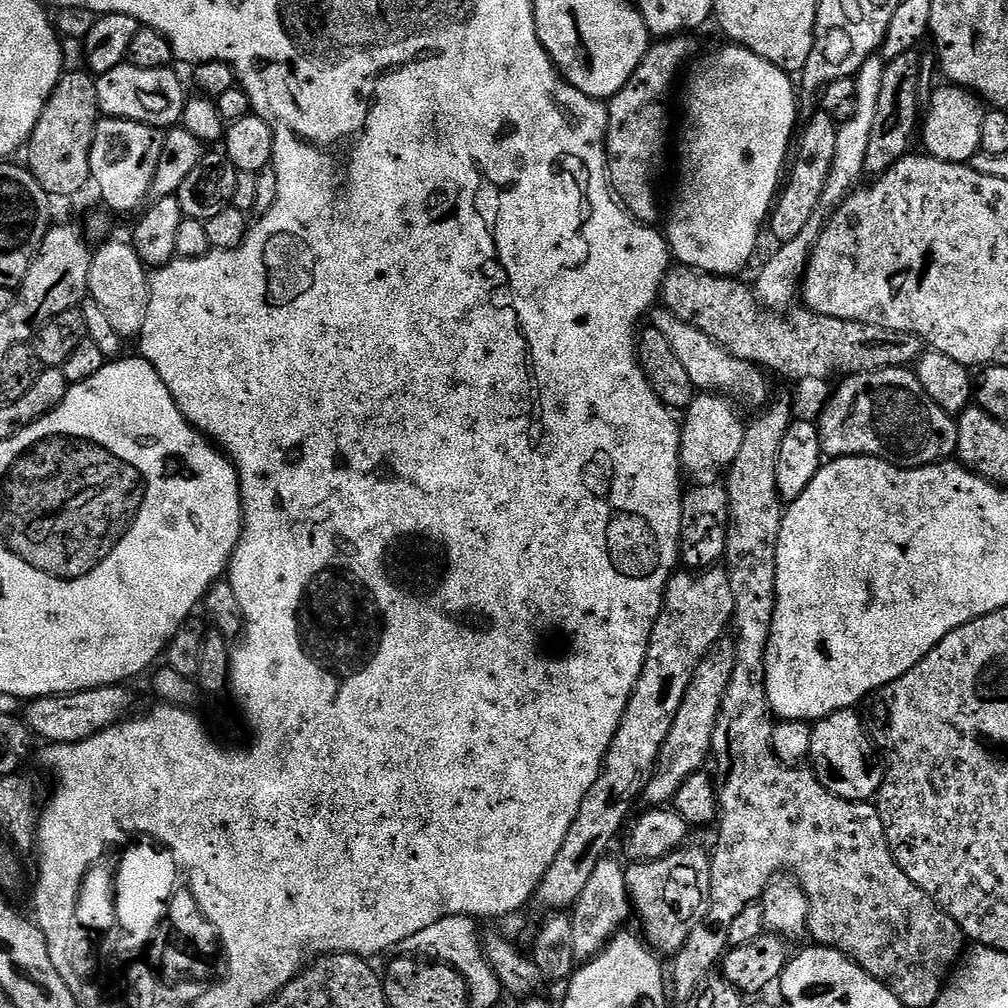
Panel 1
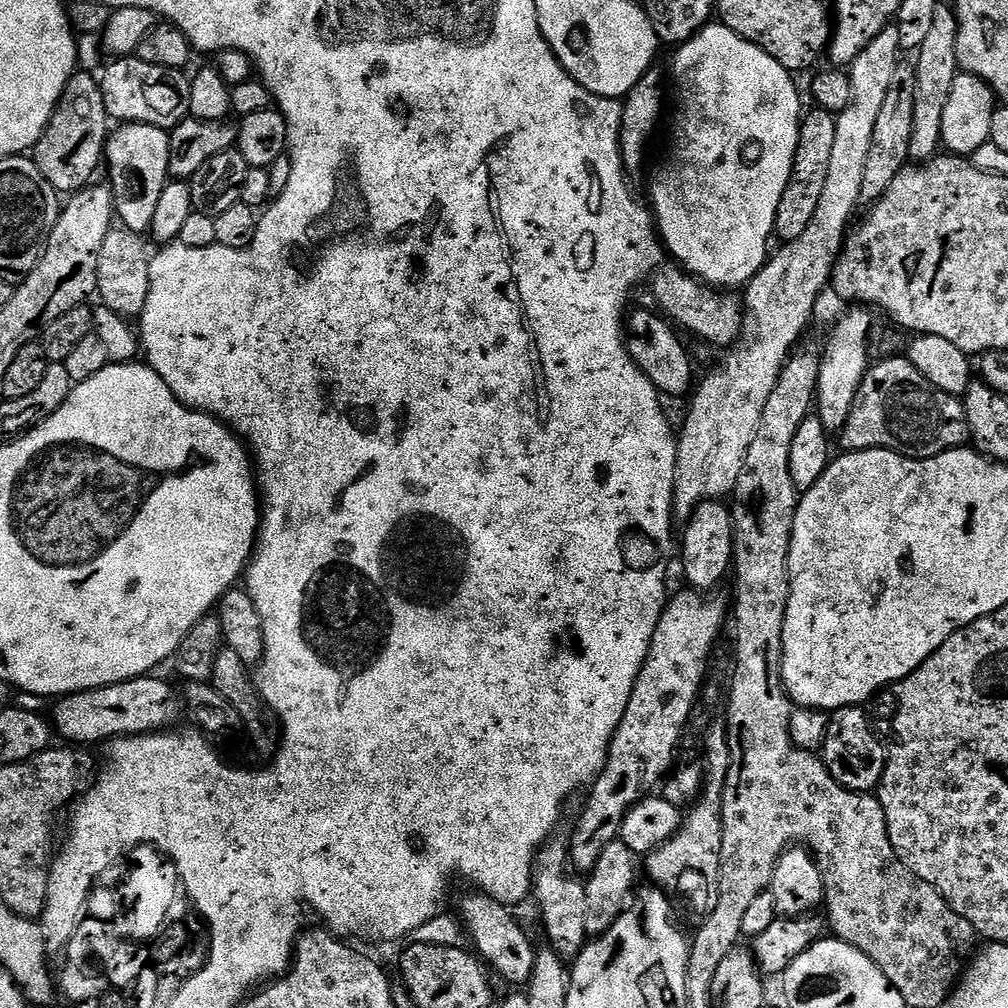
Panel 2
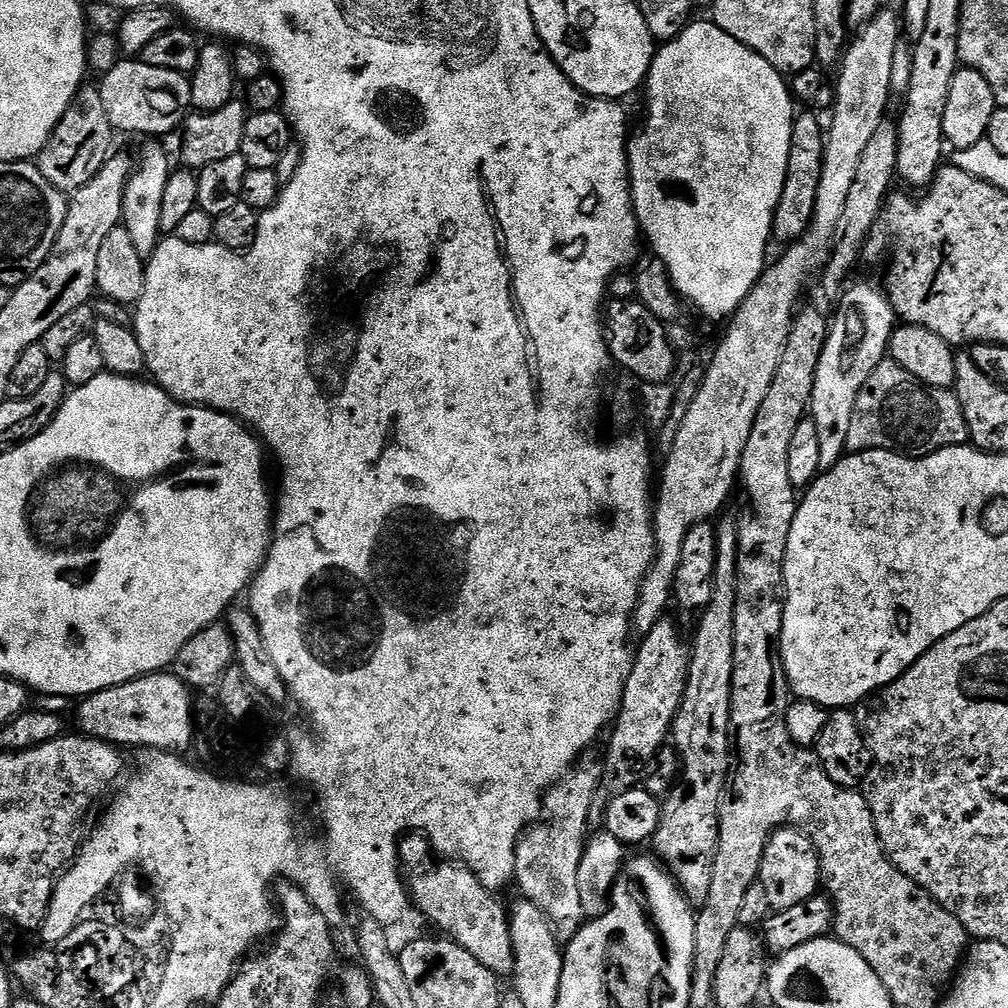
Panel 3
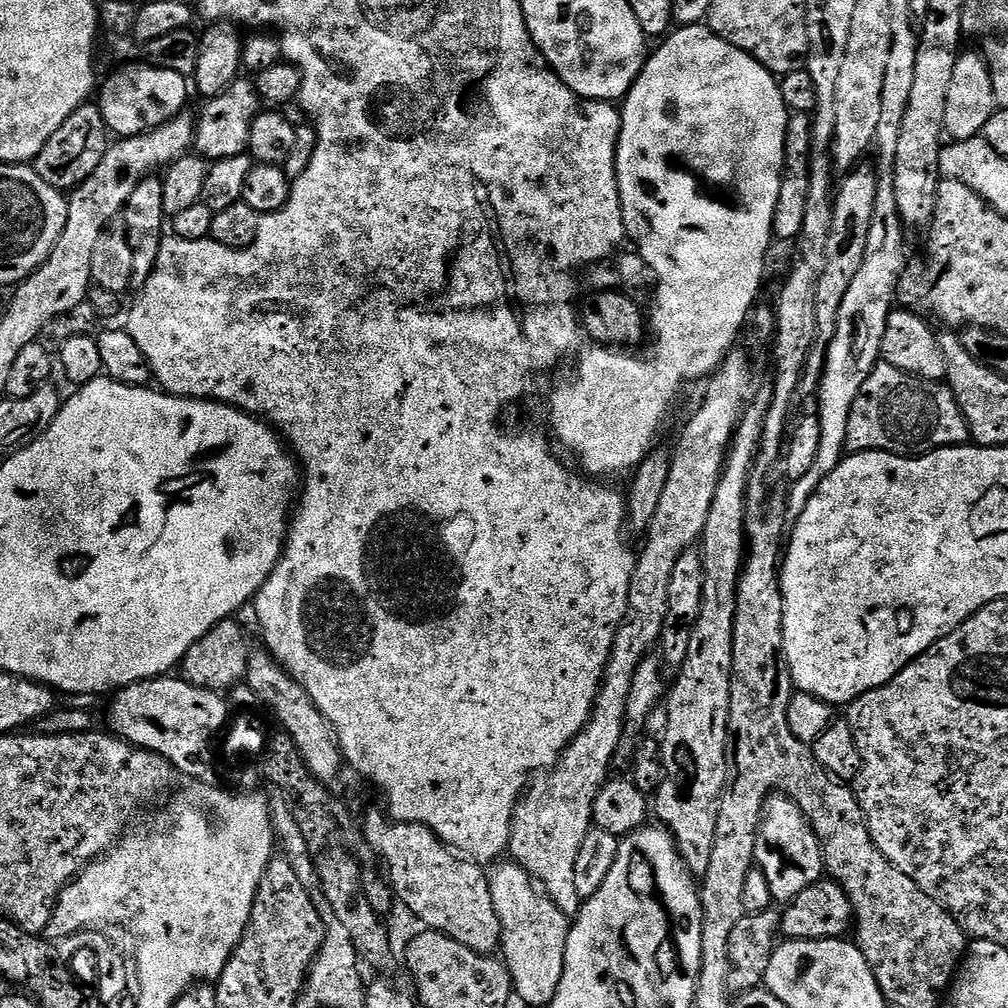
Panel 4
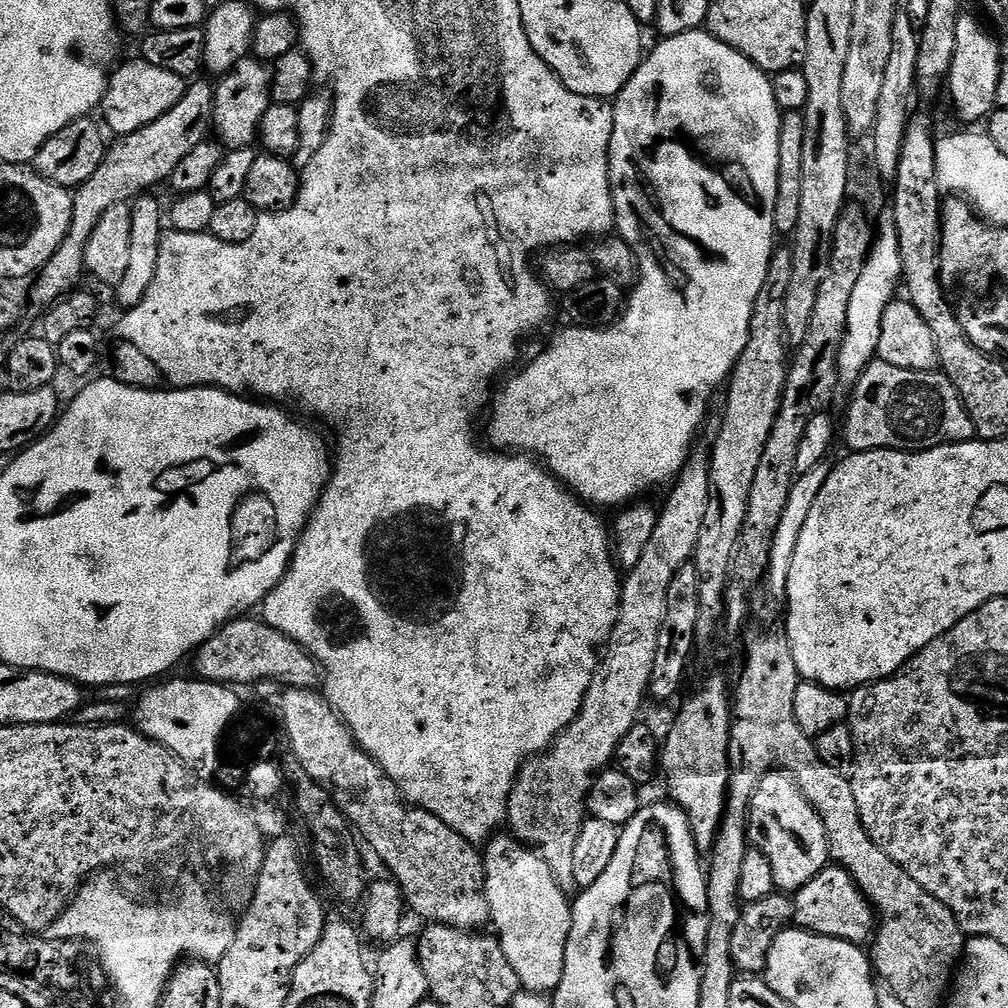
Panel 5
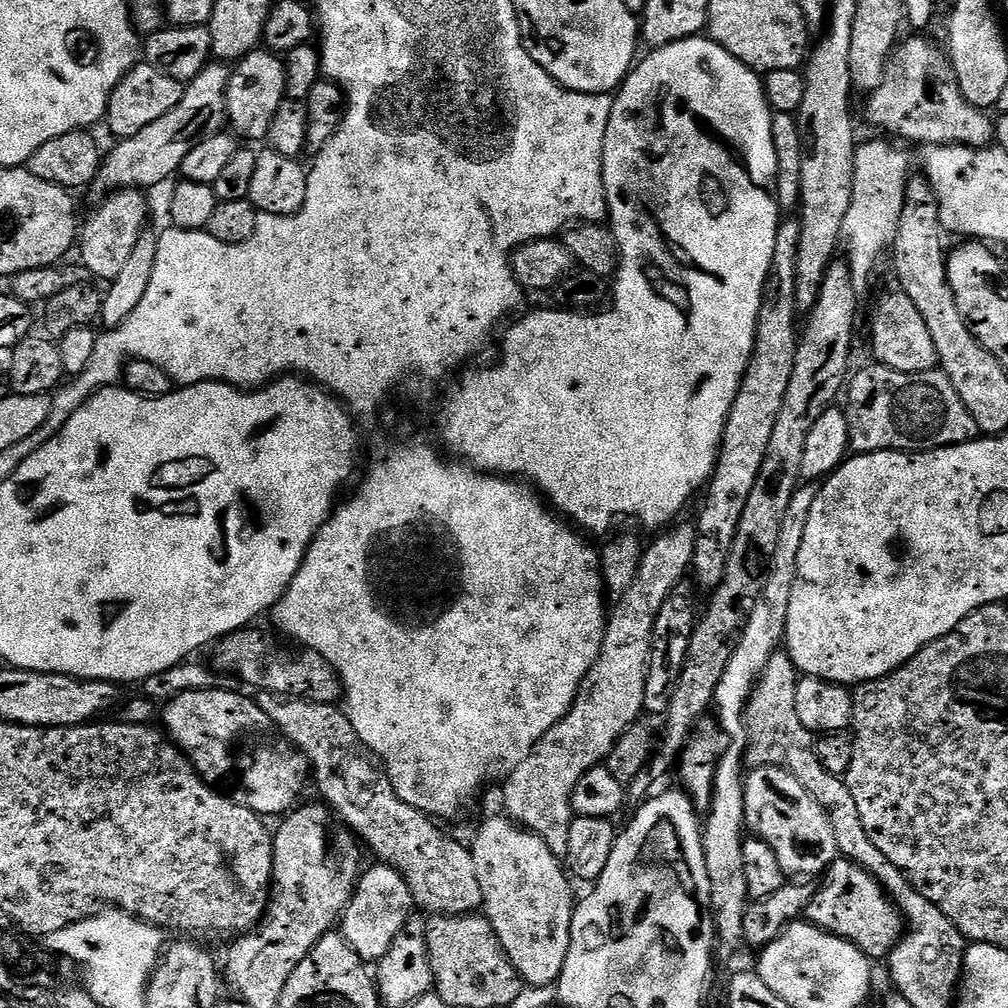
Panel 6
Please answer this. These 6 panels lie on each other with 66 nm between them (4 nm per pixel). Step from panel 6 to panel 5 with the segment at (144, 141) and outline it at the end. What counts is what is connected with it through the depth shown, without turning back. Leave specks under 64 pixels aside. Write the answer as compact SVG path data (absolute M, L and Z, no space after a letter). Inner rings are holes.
M197 79L197 84L189 83L183 98L181 98L174 107L166 114L162 114L162 118L158 118L154 122L150 122L150 126L142 126L142 130L138 130L129 136L121 136L115 142L116 145L109 147L104 154L104 161L98 166L98 170L94 170L94 174L90 174L90 178L86 183L81 184L75 189L72 197L72 221L70 222L70 230L66 234L66 238L62 242L62 246L58 246L58 250L50 258L50 262L46 262L44 267L40 269L35 277L36 285L32 288L32 300L36 304L44 304L43 306L51 306L58 300L64 299L77 287L76 284L80 280L80 275L85 275L84 259L86 258L86 246L90 242L90 236L94 234L94 230L98 226L98 222L106 214L106 210L110 210L110 206L118 206L119 204L131 201L133 198L147 193L152 190L155 184L171 181L174 169L178 166L178 162L182 162L182 158L186 158L186 154L190 154L190 150L194 150L194 146L205 143L207 134L209 135L212 128L212 115L214 114L216 94L213 85L207 84L206 81Z

